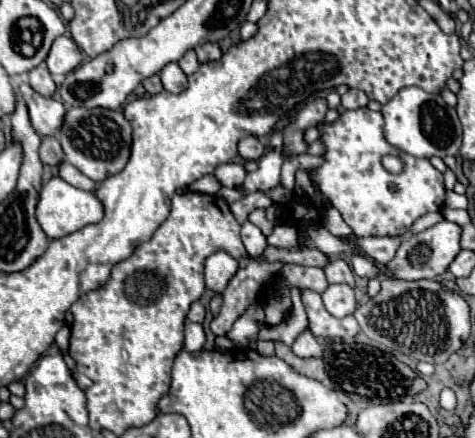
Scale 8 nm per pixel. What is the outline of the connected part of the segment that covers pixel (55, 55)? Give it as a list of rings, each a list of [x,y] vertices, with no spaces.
[[[57,37],[51,45],[47,67],[53,77],[65,77],[69,71],[73,71],[83,61],[83,55],[77,47],[77,43],[71,37]]]

